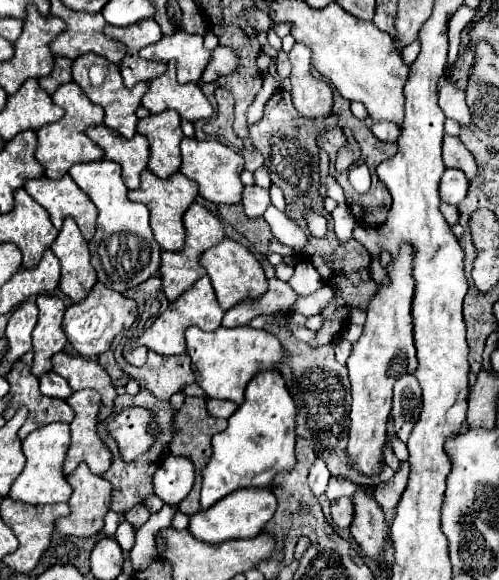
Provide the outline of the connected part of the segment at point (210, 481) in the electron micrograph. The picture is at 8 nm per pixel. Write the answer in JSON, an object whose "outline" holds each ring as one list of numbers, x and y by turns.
{"outline":[[275,370,255,376,245,390,245,402,229,418,229,426,213,436,213,456,203,468,201,508,205,510,241,488,269,488,279,472,293,470,295,418,297,406,289,396,283,376]]}

